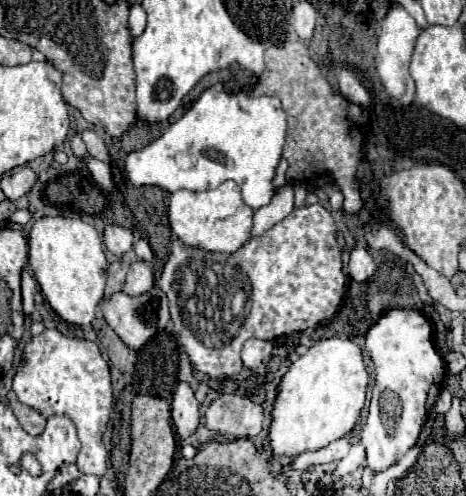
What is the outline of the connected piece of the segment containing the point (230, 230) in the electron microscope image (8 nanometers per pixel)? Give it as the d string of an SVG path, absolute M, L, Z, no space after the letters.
M232 180L222 182L214 190L204 192L190 192L190 190L176 190L170 194L168 218L172 232L188 246L196 246L210 252L236 252L250 236L252 230L252 214L254 210L244 204L240 196L240 186Z

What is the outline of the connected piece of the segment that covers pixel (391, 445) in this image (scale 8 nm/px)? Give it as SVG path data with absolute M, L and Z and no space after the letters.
M390 308L386 310L378 322L372 324L372 328L366 332L366 354L374 364L374 388L372 388L372 400L368 408L368 420L362 428L362 444L366 446L368 456L368 468L374 472L382 472L396 464L416 442L422 422L426 420L430 408L434 406L440 390L442 390L442 378L444 378L444 362L438 350L432 342L432 326L426 320L426 316L412 308Z

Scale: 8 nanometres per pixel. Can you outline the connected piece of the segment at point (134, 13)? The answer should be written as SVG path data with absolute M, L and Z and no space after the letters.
M134 4L130 8L130 32L136 38L136 36L140 36L144 32L144 28L146 28L146 12L144 12L144 8L140 4Z

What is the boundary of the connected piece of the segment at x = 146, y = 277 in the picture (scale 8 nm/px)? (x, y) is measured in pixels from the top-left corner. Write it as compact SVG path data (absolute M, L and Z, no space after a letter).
M134 262L128 270L126 282L124 282L124 292L128 296L140 296L154 286L154 274L146 262Z

